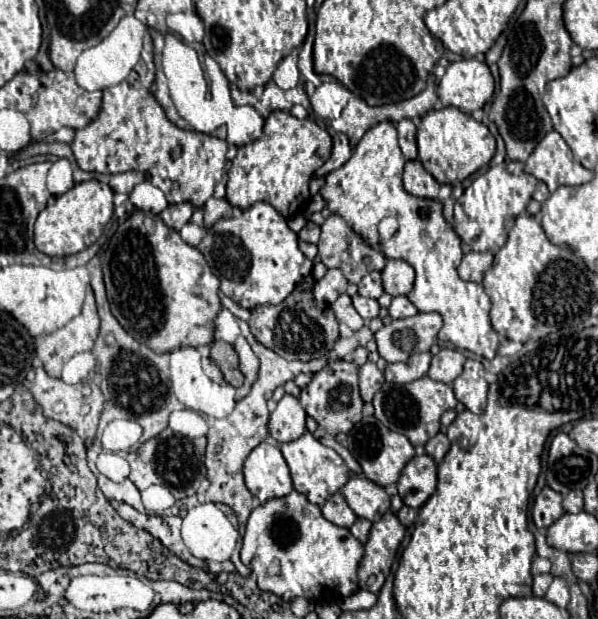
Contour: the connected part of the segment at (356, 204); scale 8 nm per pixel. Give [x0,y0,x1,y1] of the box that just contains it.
[321,123,501,359]

